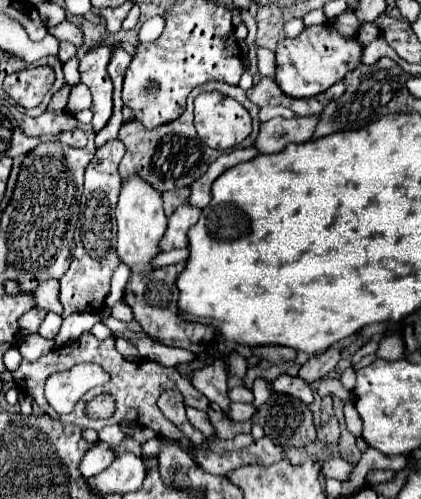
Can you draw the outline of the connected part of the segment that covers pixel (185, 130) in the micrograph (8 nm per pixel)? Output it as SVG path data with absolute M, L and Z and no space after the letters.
M209 81L205 85L199 85L187 99L187 109L185 113L167 123L167 125L161 125L159 129L153 129L153 131L145 131L143 125L139 125L139 121L127 121L121 125L121 131L119 131L119 141L125 143L125 157L121 159L121 165L119 165L119 175L121 179L129 179L131 175L137 175L141 177L145 183L149 183L153 189L157 191L171 191L171 189L177 189L177 187L189 187L193 181L197 181L209 167L211 161L215 161L221 151L213 151L205 145L201 145L201 141L197 139L197 133L195 133L195 127L193 127L193 99L203 93L203 91L219 91L223 95L229 95L233 99L237 99L247 111L249 115L255 115L253 117L253 133L251 137L247 139L247 145L251 145L257 137L257 131L259 131L259 107L255 103L251 103L245 95L243 89L239 87L233 87L233 85L227 85L227 83L219 83L219 81Z

